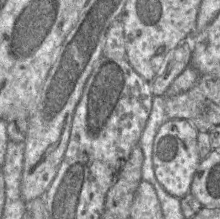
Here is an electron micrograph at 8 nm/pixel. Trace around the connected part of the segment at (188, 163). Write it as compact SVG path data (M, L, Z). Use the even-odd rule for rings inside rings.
M167 119L156 133L152 162L156 179L170 195L179 199L190 191L191 182L201 161L197 147L198 130L186 119Z

